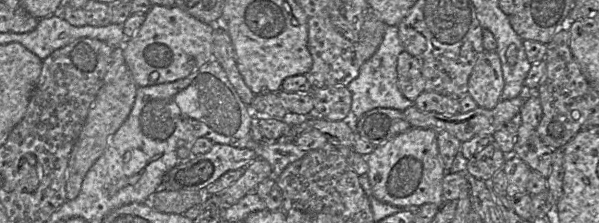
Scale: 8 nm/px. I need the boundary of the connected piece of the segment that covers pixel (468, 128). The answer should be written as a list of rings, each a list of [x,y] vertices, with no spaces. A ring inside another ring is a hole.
[[[525,91],[522,95],[511,100],[501,99],[493,109],[476,108],[475,110],[467,113],[443,115],[437,112],[421,112],[412,105],[409,108],[405,109],[403,111],[403,114],[412,127],[432,129],[436,131],[436,133],[447,131],[463,143],[470,140],[474,136],[492,136],[507,122],[517,120],[519,118],[521,107],[523,106],[526,98],[530,93],[535,92]]]

